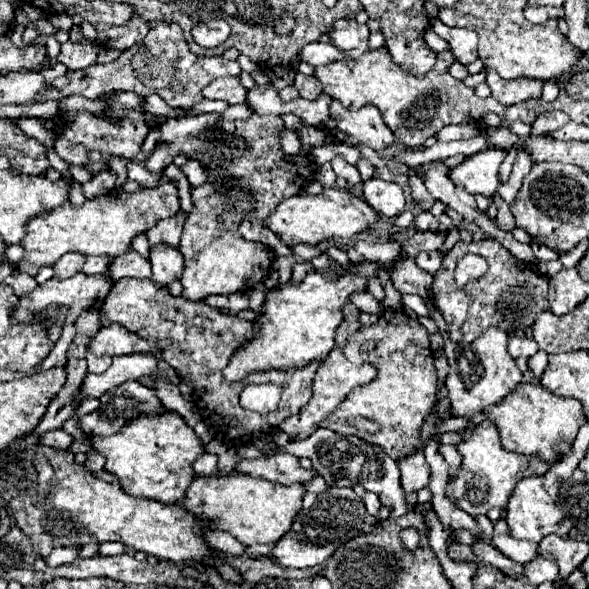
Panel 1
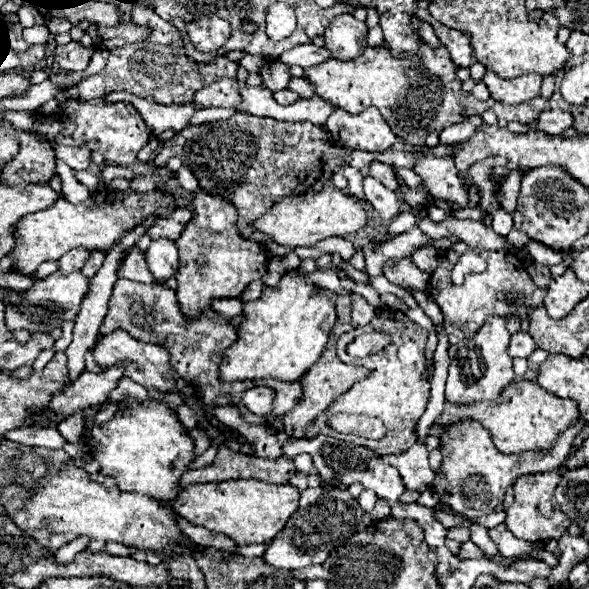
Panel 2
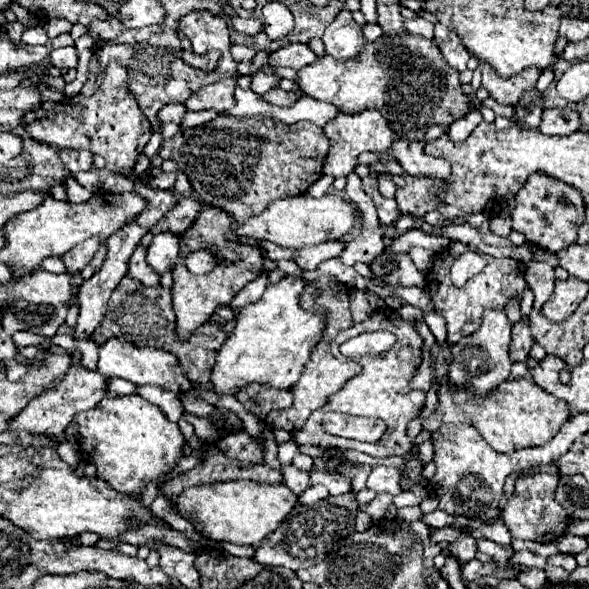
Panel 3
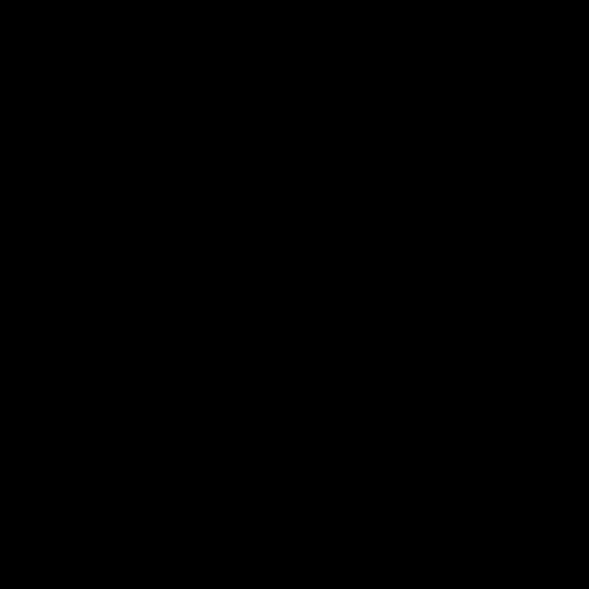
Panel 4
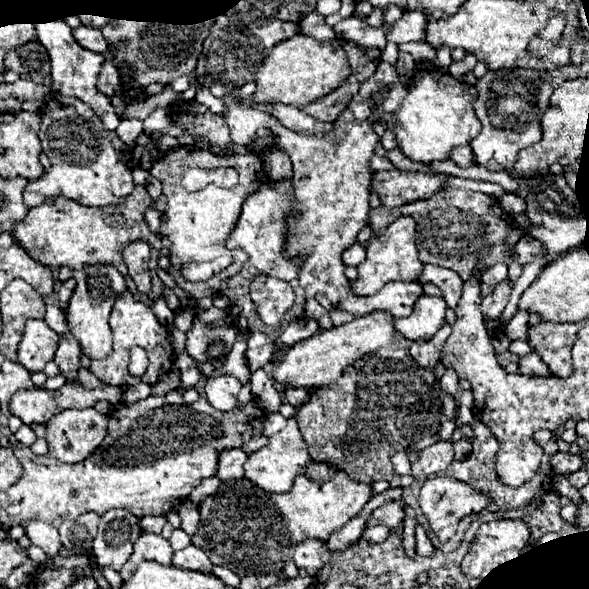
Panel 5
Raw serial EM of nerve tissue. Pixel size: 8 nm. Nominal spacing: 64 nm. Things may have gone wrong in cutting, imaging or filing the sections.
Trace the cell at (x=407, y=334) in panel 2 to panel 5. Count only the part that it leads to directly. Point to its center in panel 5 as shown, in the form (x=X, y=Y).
(x=196, y=224)

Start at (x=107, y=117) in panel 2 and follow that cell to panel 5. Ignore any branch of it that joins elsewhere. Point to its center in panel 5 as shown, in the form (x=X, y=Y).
(x=512, y=405)

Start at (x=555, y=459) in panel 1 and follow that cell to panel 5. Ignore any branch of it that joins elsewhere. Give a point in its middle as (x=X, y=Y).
(x=59, y=233)

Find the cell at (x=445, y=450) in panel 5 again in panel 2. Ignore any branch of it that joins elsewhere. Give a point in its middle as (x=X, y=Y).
(x=223, y=93)

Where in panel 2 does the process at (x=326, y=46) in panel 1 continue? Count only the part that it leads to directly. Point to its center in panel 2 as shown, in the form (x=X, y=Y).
(x=307, y=56)

